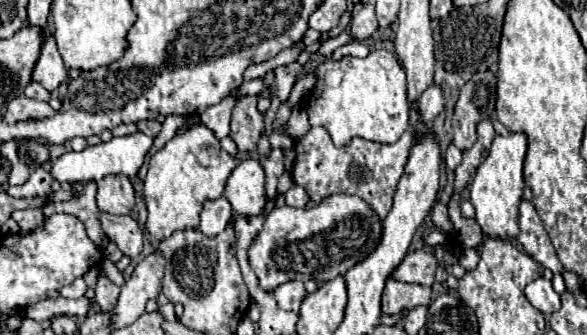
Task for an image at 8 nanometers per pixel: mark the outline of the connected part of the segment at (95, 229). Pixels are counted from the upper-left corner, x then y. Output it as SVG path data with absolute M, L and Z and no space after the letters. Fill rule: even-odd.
M89 182L83 186L81 194L67 200L67 202L59 202L59 204L49 204L43 212L45 212L45 218L51 216L53 212L65 212L65 214L73 214L77 216L83 224L85 224L85 230L87 230L87 236L99 246L99 250L105 250L107 246L107 236L103 234L101 230L101 224L99 224L99 208L95 204L95 182Z

